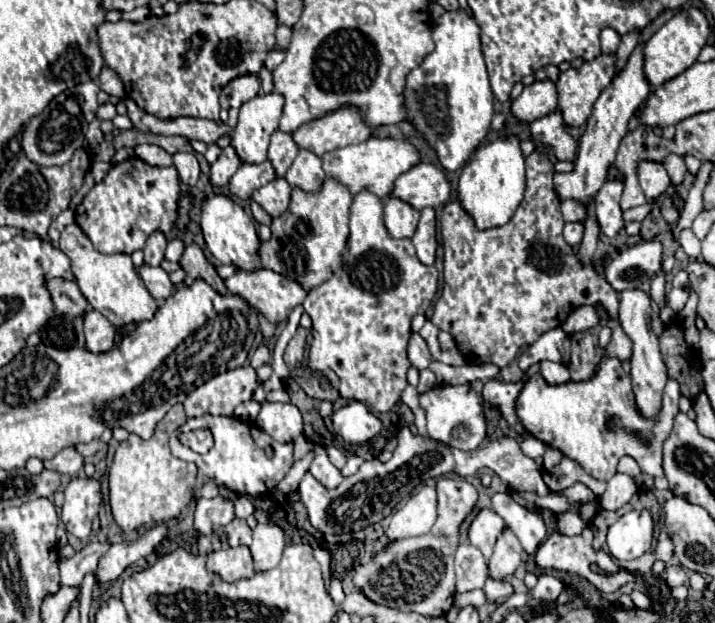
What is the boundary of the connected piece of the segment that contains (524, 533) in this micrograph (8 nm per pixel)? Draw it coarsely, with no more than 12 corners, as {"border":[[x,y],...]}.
{"border":[[496,493],[492,507],[534,553],[546,539],[542,517]]}

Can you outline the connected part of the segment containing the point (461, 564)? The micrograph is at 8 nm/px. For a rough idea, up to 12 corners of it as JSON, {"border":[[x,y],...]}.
{"border":[[458,545],[456,593],[484,587],[488,565],[480,549]]}

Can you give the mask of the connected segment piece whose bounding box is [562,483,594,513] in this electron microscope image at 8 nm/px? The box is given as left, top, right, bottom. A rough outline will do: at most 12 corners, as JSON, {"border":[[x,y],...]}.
{"border":[[582,483],[562,491],[574,505],[594,499],[594,493]]}

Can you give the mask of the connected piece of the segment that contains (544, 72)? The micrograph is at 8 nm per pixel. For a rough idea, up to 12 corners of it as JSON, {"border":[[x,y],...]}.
{"border":[[546,65],[534,73],[536,79],[550,79],[556,83],[560,69]]}

